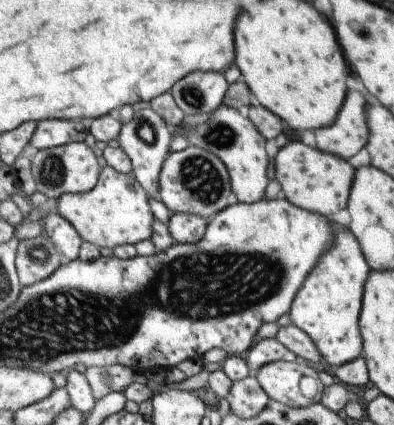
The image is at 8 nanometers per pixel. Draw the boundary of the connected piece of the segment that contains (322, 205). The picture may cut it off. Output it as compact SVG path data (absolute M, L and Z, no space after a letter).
M296 141L289 142L277 152L275 175L282 185L286 198L291 203L304 210L326 216L333 215L345 207L347 193L350 193L355 172L345 160L336 155Z

